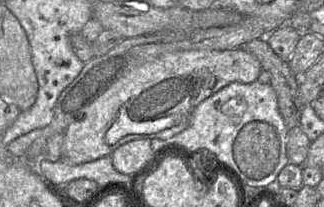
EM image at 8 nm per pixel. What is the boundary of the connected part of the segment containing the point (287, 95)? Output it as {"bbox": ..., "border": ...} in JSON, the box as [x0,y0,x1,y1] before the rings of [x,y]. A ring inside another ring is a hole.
{"bbox":[243,37,302,126],"border":[[[266,37],[253,39],[243,45],[260,62],[262,69],[271,74],[280,114],[288,126],[297,125],[302,104],[299,102],[299,79],[291,70],[289,62],[280,58],[270,47]]]}

